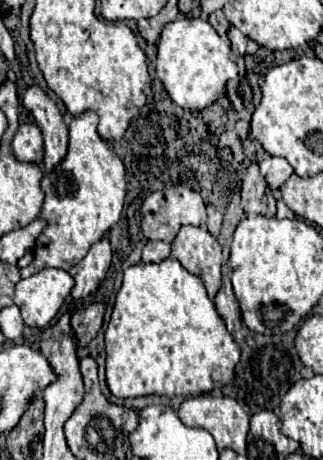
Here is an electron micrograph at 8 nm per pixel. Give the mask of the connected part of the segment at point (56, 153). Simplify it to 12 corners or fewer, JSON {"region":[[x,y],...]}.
{"region":[[37,85],[29,87],[29,107],[45,139],[45,171],[53,171],[69,147],[67,125]]}

